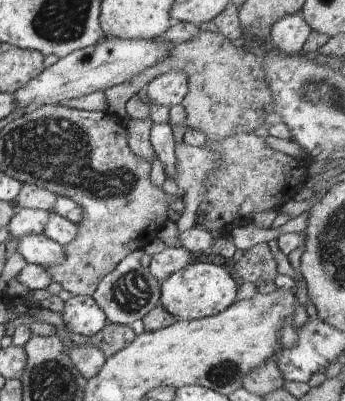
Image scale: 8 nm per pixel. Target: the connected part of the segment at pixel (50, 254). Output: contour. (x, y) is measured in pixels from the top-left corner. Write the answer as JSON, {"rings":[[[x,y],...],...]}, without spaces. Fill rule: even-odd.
{"rings":[[[43,233],[19,237],[18,240],[17,253],[21,254],[27,263],[49,267],[66,260],[64,247]]]}

